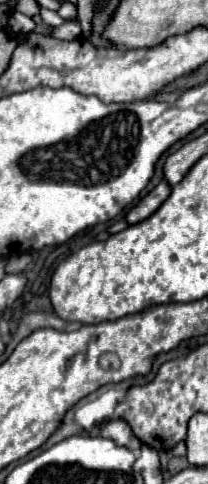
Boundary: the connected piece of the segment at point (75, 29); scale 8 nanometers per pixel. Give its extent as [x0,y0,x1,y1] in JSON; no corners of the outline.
[52,18,82,40]

